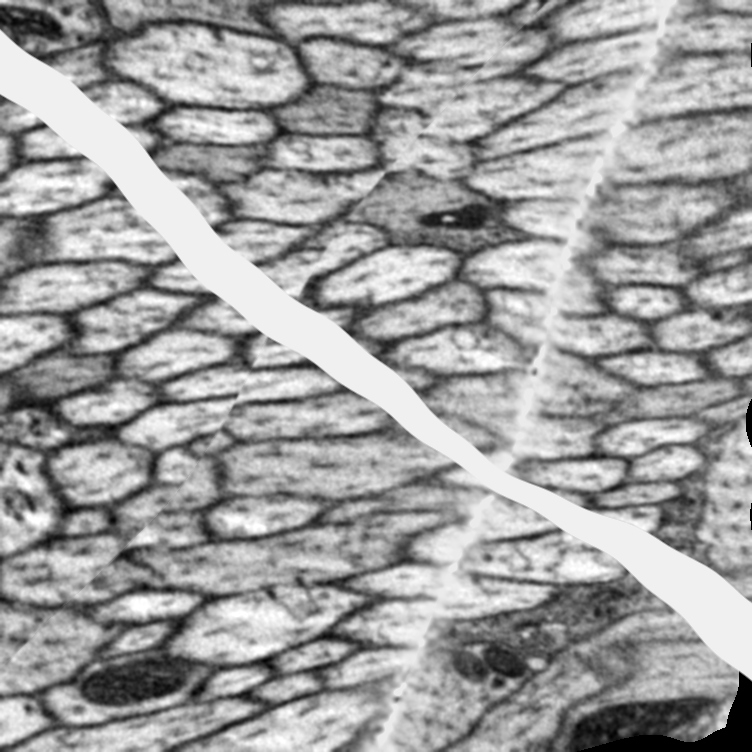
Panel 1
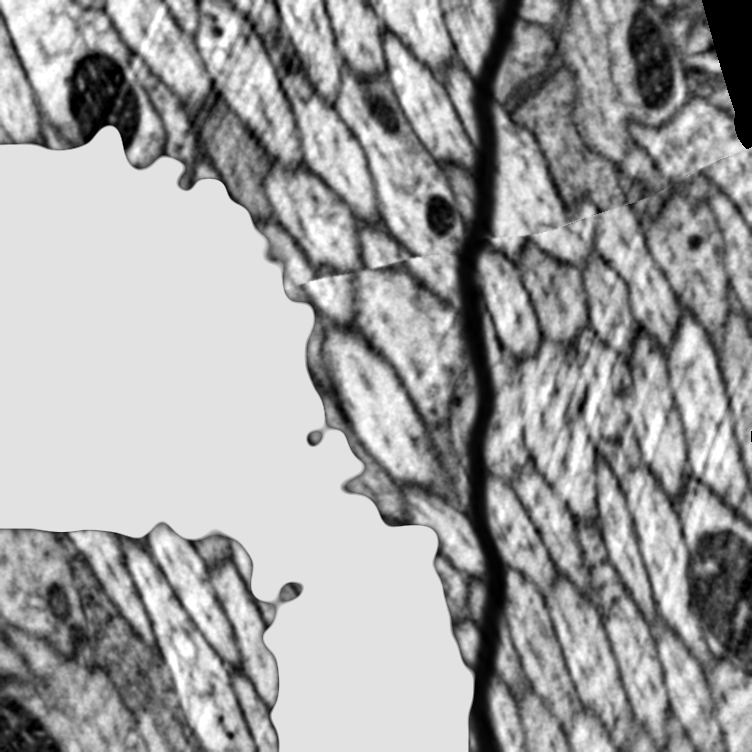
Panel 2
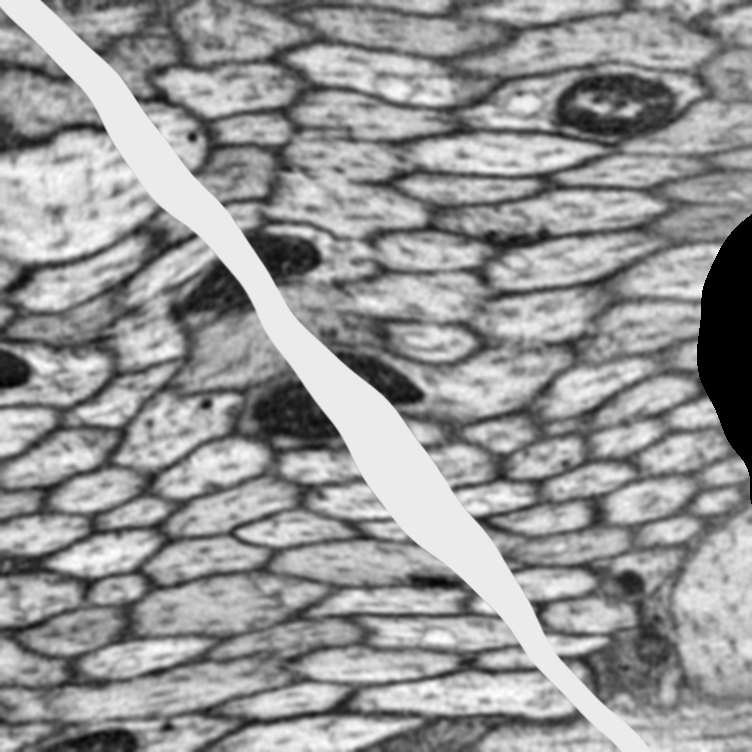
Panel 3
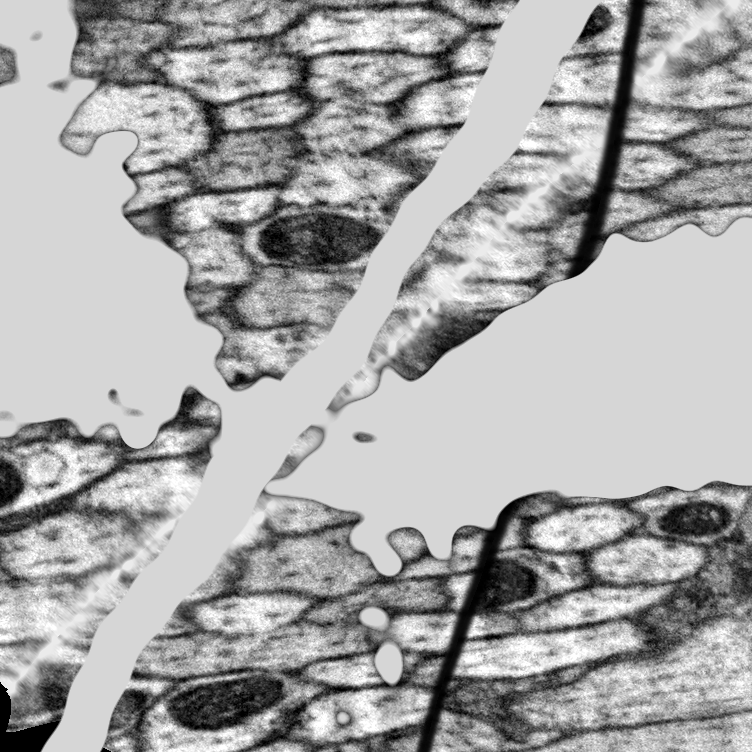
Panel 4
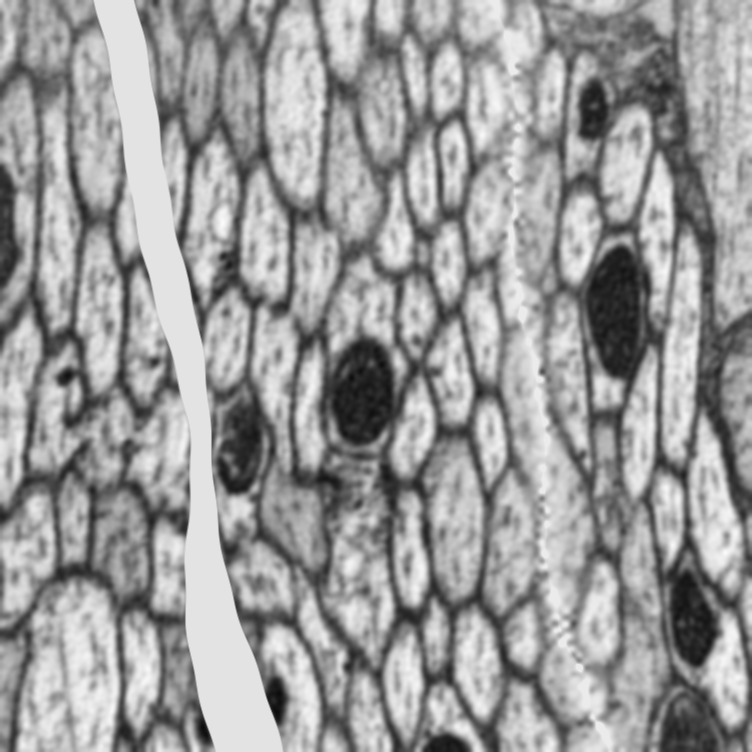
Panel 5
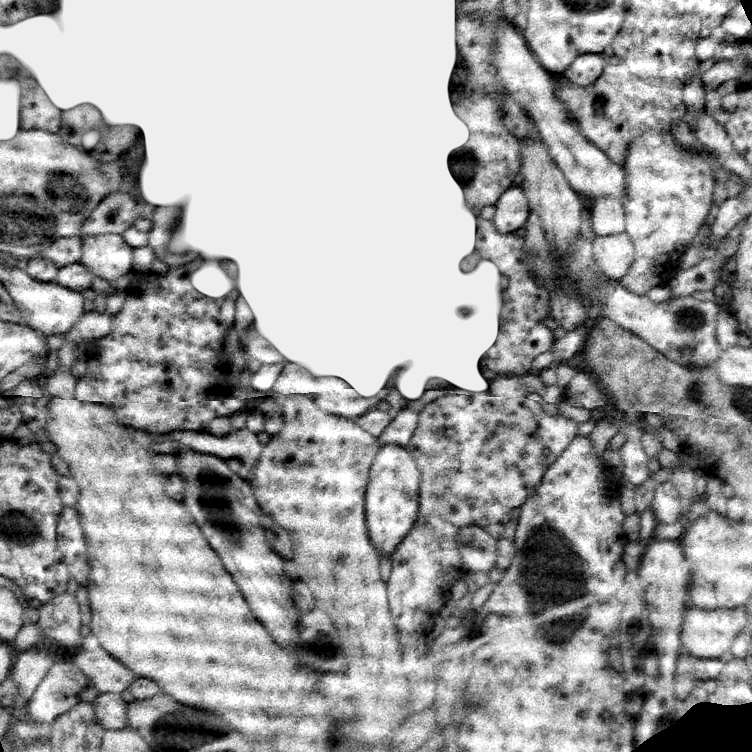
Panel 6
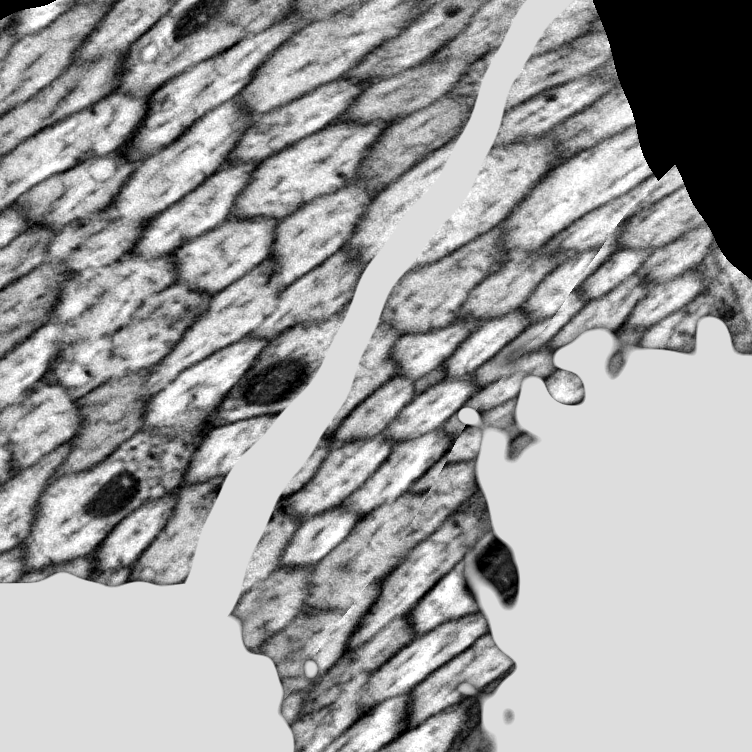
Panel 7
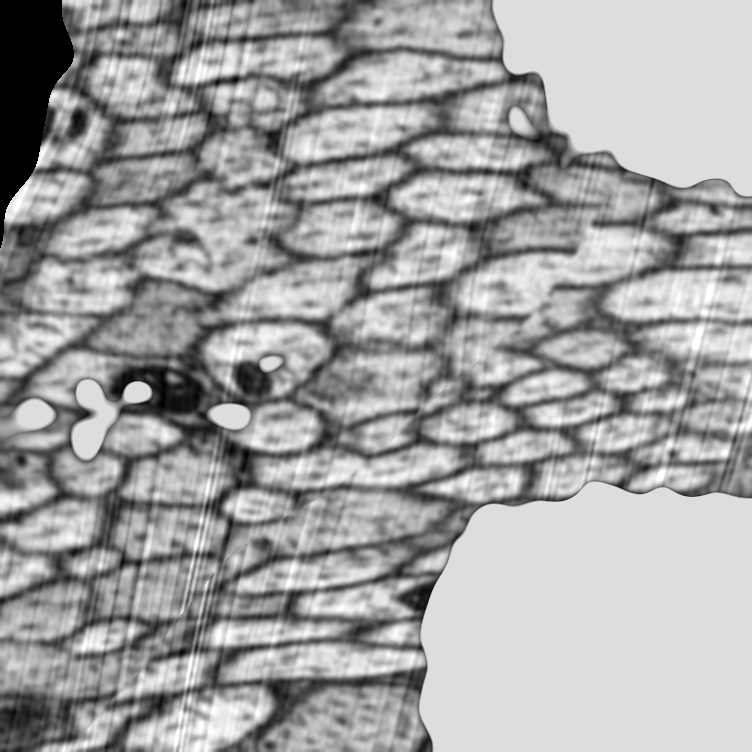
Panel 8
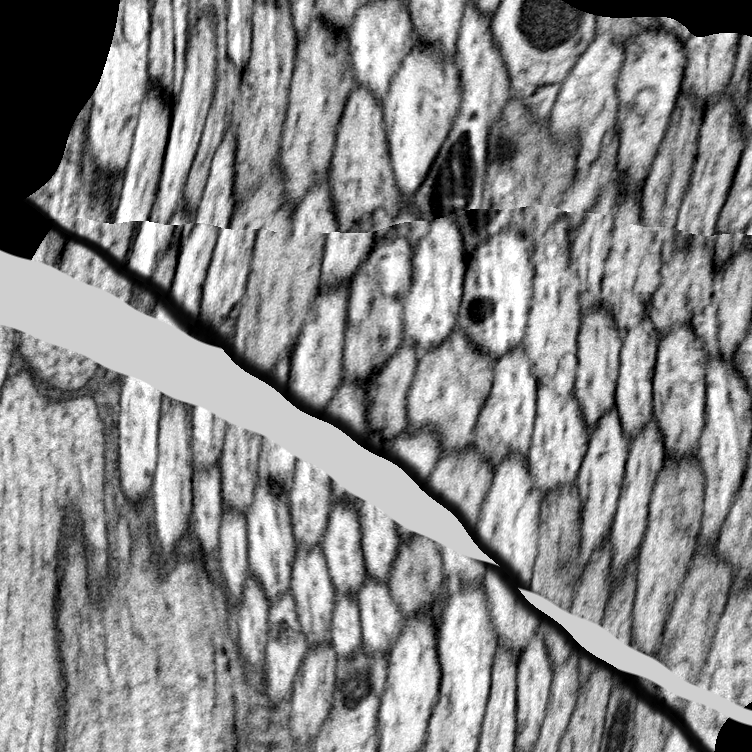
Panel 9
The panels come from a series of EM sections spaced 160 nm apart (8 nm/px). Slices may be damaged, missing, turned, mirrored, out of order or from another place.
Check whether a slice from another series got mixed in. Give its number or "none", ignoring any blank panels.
6

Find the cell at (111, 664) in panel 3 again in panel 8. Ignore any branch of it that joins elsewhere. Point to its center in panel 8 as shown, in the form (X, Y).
(115, 635)

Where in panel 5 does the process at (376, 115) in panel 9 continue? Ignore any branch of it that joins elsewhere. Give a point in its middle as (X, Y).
(457, 511)

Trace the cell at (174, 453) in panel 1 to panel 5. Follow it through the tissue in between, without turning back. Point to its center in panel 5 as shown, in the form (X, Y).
(521, 632)

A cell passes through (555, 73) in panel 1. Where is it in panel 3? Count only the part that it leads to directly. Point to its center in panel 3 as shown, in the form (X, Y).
(442, 190)

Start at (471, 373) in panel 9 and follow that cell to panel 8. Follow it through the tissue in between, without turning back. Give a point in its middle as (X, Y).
(353, 388)

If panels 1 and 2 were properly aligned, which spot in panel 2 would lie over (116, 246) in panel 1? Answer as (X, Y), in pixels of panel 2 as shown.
(419, 234)

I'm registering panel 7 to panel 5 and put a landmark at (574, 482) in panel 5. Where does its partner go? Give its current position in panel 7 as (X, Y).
(375, 604)

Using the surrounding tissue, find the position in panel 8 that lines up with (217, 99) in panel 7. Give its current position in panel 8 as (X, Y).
(484, 91)

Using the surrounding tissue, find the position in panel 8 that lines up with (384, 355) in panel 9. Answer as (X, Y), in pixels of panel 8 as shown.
(302, 456)

